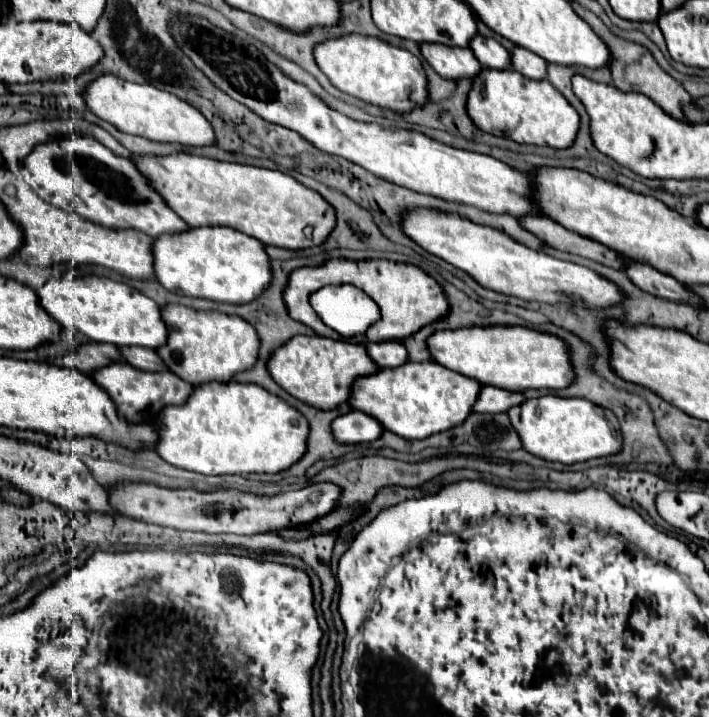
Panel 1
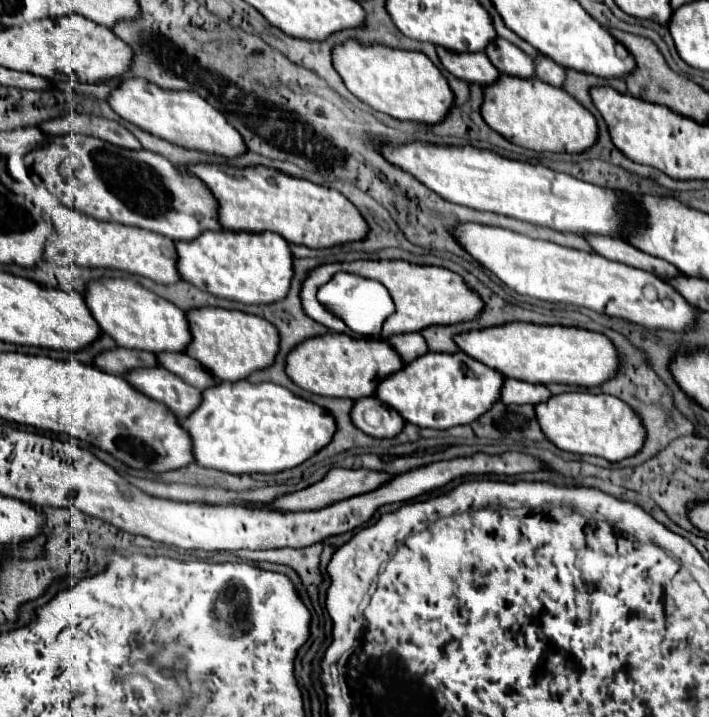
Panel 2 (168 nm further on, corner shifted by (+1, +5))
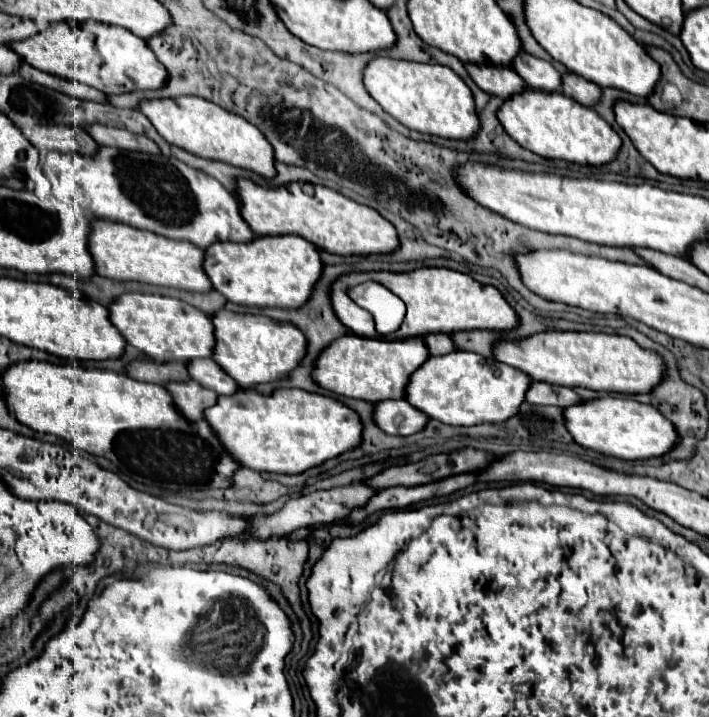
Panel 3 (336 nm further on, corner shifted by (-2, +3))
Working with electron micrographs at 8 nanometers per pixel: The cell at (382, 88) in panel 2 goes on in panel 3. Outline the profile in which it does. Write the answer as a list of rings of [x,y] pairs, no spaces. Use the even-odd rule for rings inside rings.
[[[375,57],[363,69],[363,85],[383,111],[409,129],[447,139],[471,139],[477,133],[479,119],[473,93],[465,81],[445,65]]]

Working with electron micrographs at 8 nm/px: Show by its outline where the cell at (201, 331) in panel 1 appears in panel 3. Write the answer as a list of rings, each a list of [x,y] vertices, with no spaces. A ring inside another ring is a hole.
[[[221,309],[211,317],[215,327],[215,347],[211,359],[233,377],[243,389],[285,377],[305,353],[305,337],[291,323],[279,323],[263,315],[241,315]]]

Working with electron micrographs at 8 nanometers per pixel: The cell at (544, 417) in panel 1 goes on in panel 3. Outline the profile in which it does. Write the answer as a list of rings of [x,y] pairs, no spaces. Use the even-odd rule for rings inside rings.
[[[599,397],[563,409],[563,417],[565,427],[577,445],[625,461],[659,457],[677,443],[675,427],[655,407],[643,405],[635,399]]]

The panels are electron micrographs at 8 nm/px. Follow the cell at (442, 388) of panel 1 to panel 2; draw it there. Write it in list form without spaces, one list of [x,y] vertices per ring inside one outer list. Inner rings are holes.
[[[426,353],[378,385],[378,399],[394,407],[408,423],[432,429],[468,425],[500,399],[506,377],[466,353]]]

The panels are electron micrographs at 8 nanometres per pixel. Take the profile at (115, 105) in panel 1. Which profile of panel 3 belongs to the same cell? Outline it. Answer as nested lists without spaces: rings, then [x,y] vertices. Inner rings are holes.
[[[177,97],[177,99],[147,99],[139,103],[139,111],[151,121],[157,133],[171,145],[183,147],[205,159],[223,161],[235,167],[251,169],[263,177],[273,177],[273,147],[261,137],[261,131],[235,113],[221,109],[219,105],[201,97]]]

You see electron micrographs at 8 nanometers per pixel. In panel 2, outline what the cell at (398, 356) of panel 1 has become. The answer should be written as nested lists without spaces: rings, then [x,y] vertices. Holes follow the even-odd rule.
[[[404,333],[404,335],[394,335],[388,339],[390,345],[400,353],[404,363],[414,361],[416,357],[428,353],[428,345],[420,333]]]

